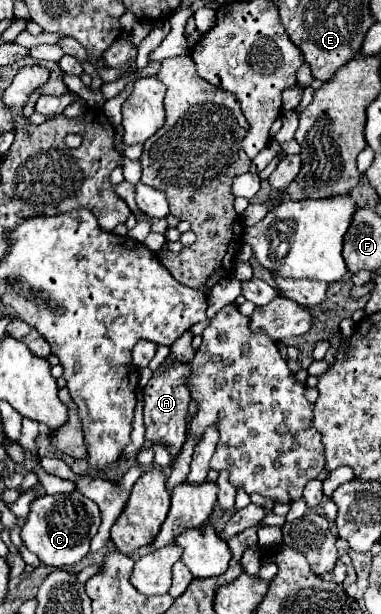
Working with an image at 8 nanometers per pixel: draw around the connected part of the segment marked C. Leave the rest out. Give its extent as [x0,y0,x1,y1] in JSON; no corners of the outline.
[22,490,100,568]

